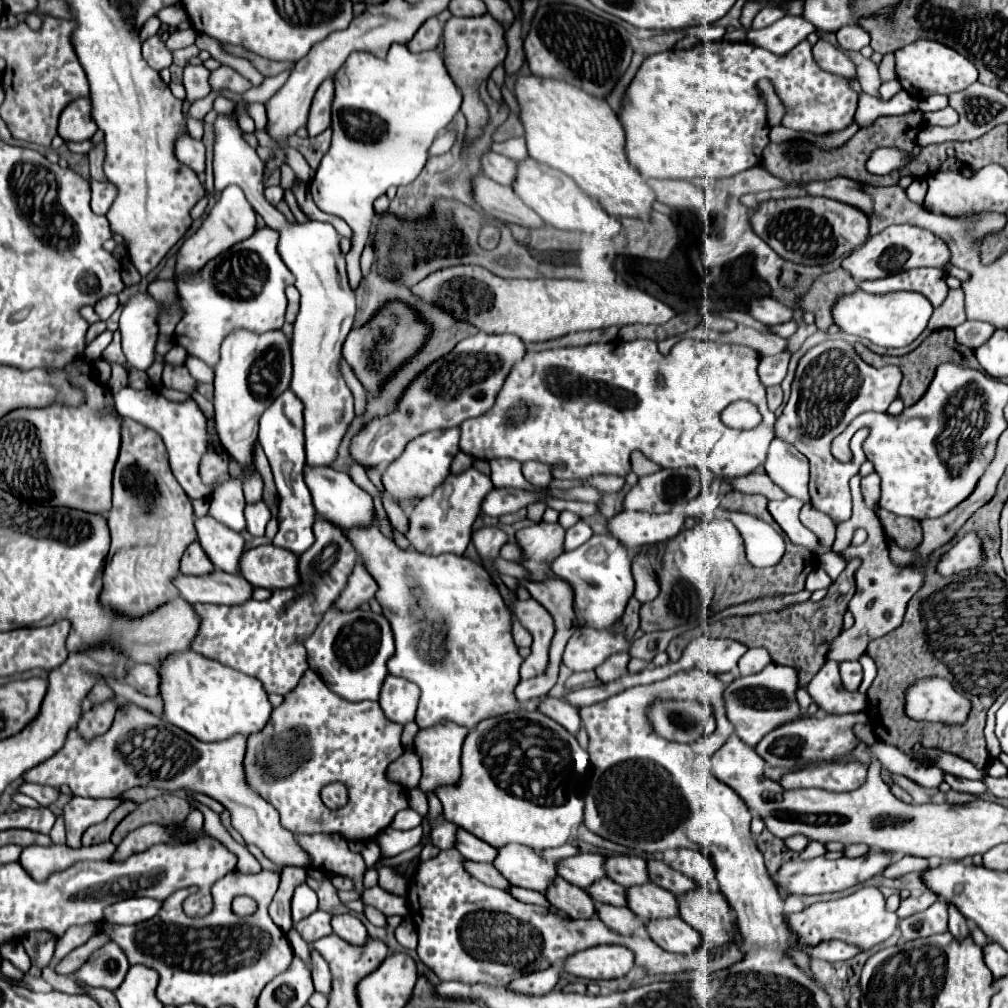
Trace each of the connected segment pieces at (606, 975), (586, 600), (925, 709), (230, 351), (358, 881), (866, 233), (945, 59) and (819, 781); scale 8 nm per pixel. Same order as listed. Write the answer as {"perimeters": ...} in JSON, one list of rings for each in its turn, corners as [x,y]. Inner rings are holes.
{"perimeters":[[[[598,945],[568,957],[564,965],[576,977],[592,981],[620,979],[634,969],[634,953],[622,945]]],[[[592,535],[582,547],[558,555],[550,569],[562,577],[574,591],[574,613],[580,625],[606,629],[620,619],[624,607],[634,591],[632,559],[628,549],[610,535]]],[[[946,679],[916,681],[906,695],[906,713],[916,721],[962,723],[968,717],[970,703],[954,691]]],[[[234,329],[222,343],[220,361],[214,367],[214,411],[216,411],[216,427],[224,449],[240,463],[252,463],[252,445],[258,437],[258,419],[262,411],[288,389],[292,377],[292,357],[290,357],[290,339],[282,329],[254,333],[250,329]]],[[[314,833],[296,835],[298,845],[310,855],[310,863],[314,869],[322,869],[324,873],[350,877],[354,881],[354,891],[358,895],[364,893],[364,873],[366,863],[360,853],[352,853],[342,835],[326,835]]],[[[810,195],[762,203],[752,215],[752,227],[782,259],[808,267],[842,259],[870,237],[870,219],[866,213],[834,199]]],[[[914,41],[894,53],[896,59],[896,75],[904,91],[908,91],[914,99],[926,99],[934,93],[956,93],[964,91],[978,79],[978,71],[966,57],[954,53],[954,49],[948,49],[936,41]]],[[[830,763],[814,769],[786,773],[780,779],[784,791],[790,789],[824,789],[824,791],[852,791],[866,781],[866,767],[858,763]]]]}

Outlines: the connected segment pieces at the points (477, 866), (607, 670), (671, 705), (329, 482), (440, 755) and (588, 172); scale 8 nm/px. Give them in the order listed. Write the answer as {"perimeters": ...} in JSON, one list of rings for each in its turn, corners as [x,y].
{"perimeters":[[[[466,861],[466,871],[470,871],[474,877],[478,877],[480,881],[484,881],[490,887],[502,889],[502,891],[510,891],[512,883],[506,881],[506,877],[494,869],[494,865],[482,865],[482,863],[474,863],[474,861]]],[[[618,653],[618,657],[610,657],[610,661],[604,661],[596,669],[598,679],[602,683],[612,683],[612,681],[628,675],[628,661],[630,661],[628,653]]],[[[656,699],[648,707],[648,721],[660,737],[676,743],[694,743],[716,729],[710,705],[684,699]]],[[[330,467],[326,469],[306,469],[304,481],[312,493],[312,501],[316,511],[326,517],[328,521],[334,521],[342,529],[354,529],[354,527],[370,527],[374,525],[374,503],[370,493],[360,489],[346,473],[334,471]]],[[[442,723],[442,725],[434,725],[434,729],[420,729],[416,739],[414,739],[416,753],[420,755],[420,761],[422,761],[420,789],[428,797],[430,813],[438,813],[438,809],[440,809],[436,789],[442,787],[442,785],[456,785],[460,781],[460,775],[462,775],[462,771],[460,771],[460,755],[462,755],[462,743],[464,743],[466,735],[468,735],[466,727]]],[[[534,75],[530,77],[518,77],[516,81],[516,99],[520,103],[520,119],[526,131],[526,143],[528,153],[532,159],[558,169],[572,177],[578,187],[602,203],[602,207],[616,217],[634,217],[634,219],[650,219],[656,195],[648,181],[638,173],[634,165],[630,165],[626,157],[626,133],[622,129],[622,123],[618,121],[616,113],[610,109],[610,105],[602,99],[594,99],[592,95],[584,93],[582,89],[574,85],[566,85],[564,81],[546,81],[538,79]]]]}

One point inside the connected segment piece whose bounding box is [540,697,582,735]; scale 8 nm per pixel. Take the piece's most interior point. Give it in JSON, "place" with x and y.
{"place":[557,709]}

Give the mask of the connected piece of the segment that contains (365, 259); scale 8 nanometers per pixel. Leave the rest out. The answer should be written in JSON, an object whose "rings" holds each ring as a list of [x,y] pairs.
{"rings":[[[370,238],[366,243],[360,258],[362,278],[366,277],[369,274],[370,267],[373,264],[375,256],[376,252],[372,244],[372,238]]]}

